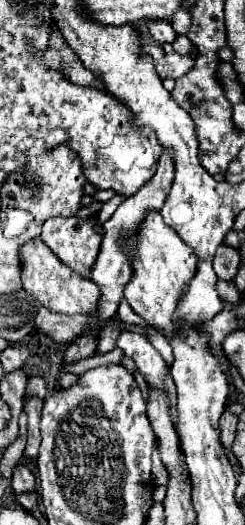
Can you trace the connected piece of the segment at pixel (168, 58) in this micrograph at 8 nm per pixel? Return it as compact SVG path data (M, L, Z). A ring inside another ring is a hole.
M158 43L156 45L146 45L144 51L156 59L156 71L160 71L160 77L166 79L178 79L180 75L188 73L188 67L192 65L192 59L188 55L180 55L176 51L166 53Z

